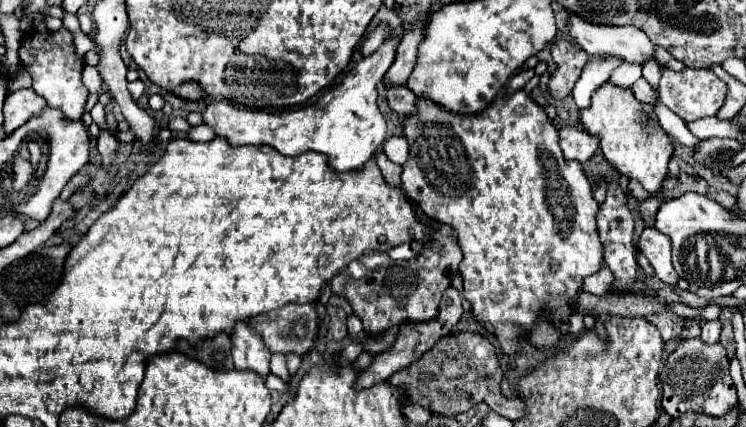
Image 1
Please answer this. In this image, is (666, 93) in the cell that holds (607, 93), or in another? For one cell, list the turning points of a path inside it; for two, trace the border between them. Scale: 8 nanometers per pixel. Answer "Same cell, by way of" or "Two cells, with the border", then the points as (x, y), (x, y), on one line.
Two cells, with the border (632, 88), (633, 92), (636, 94), (636, 97), (641, 102), (656, 105)

